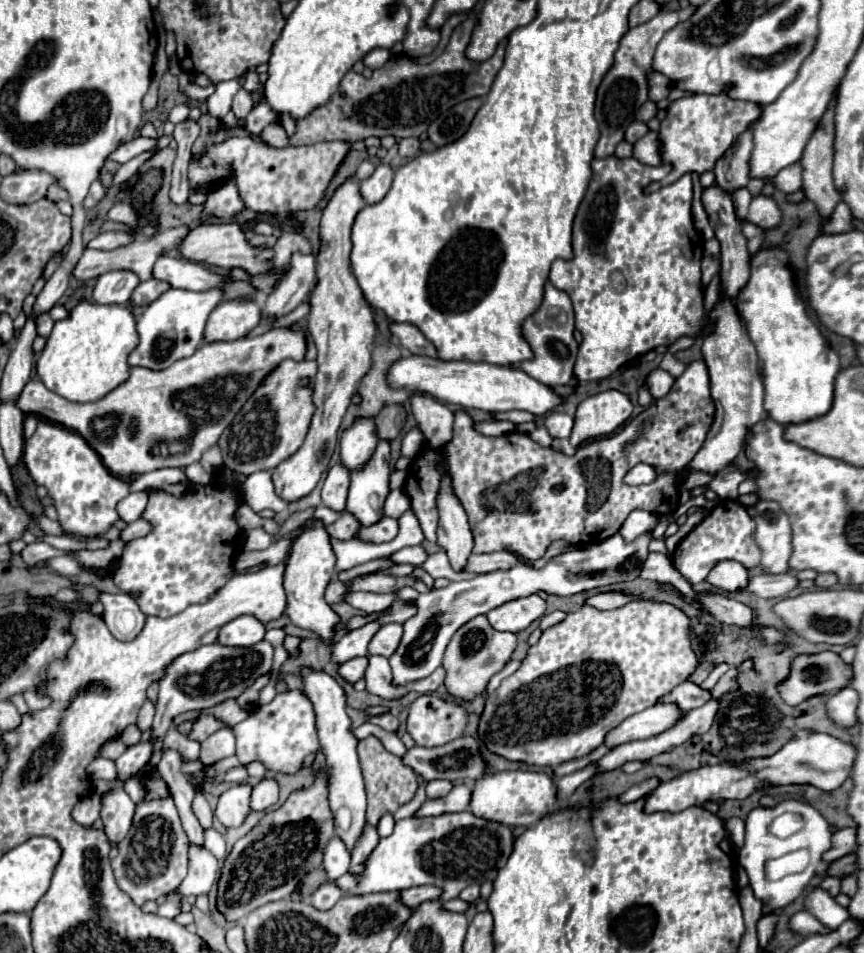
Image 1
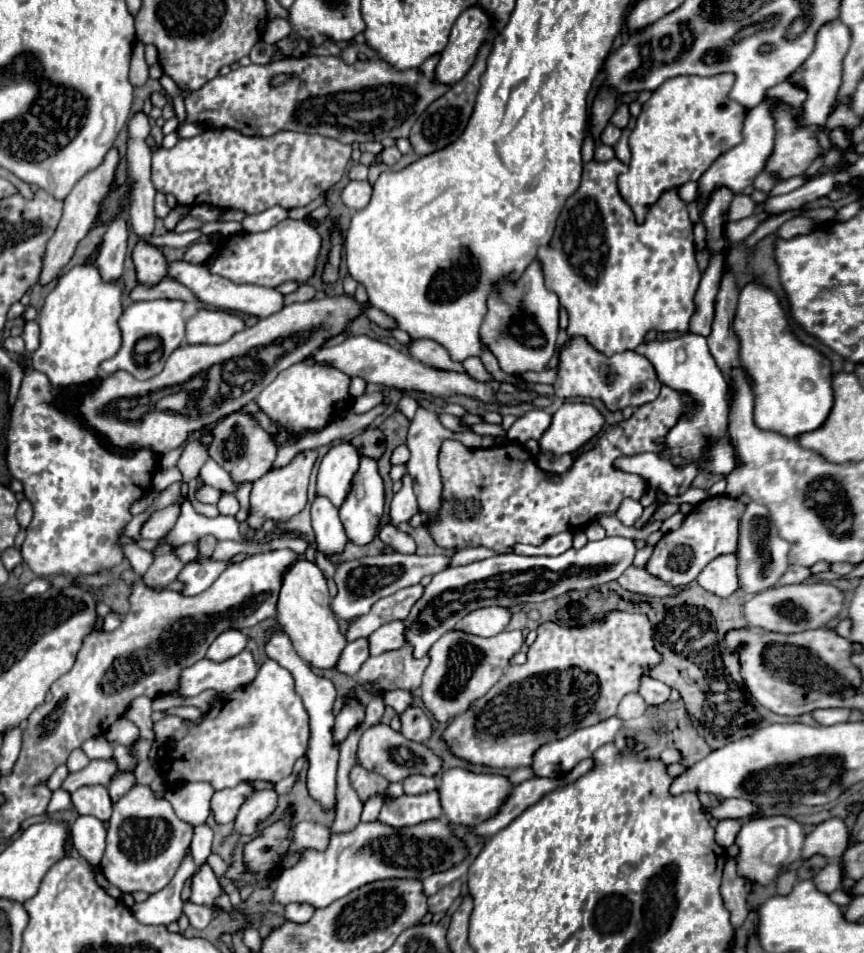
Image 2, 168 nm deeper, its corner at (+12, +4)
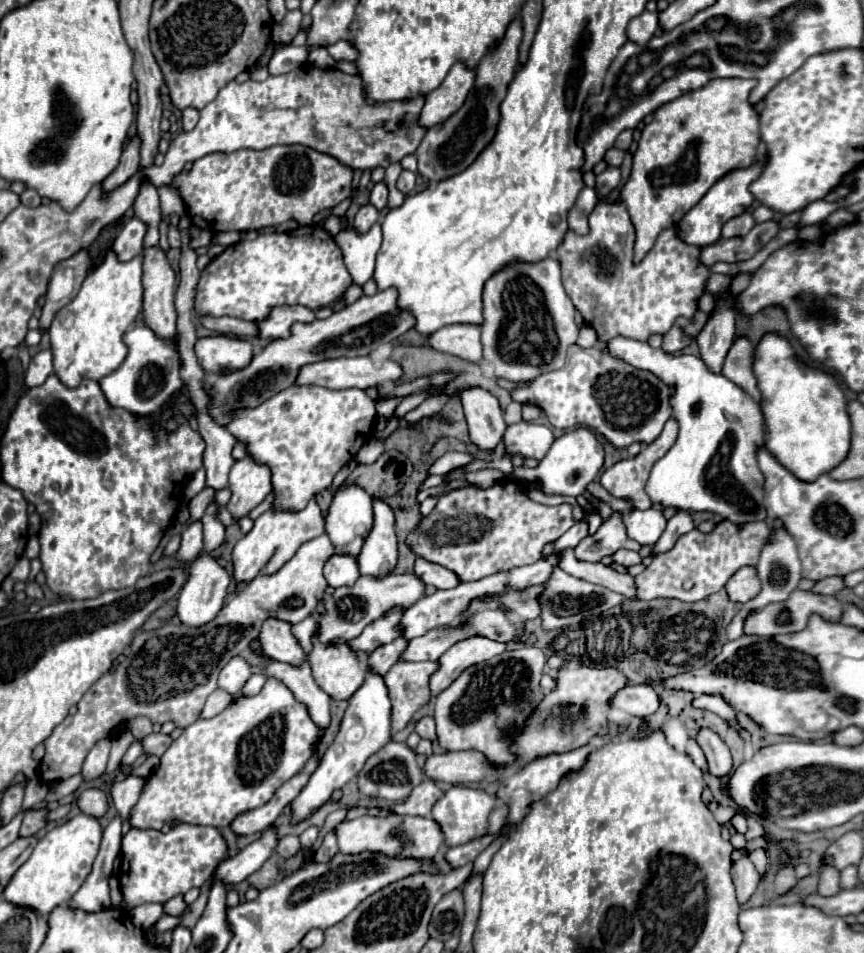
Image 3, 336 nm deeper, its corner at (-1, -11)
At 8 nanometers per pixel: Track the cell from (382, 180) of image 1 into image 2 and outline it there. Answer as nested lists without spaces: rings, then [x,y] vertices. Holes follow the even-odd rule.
[[[350,181],[342,191],[342,201],[352,211],[366,207],[370,197],[372,197],[372,185],[368,181]]]

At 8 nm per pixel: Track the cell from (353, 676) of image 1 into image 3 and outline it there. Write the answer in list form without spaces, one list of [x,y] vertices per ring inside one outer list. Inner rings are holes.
[[[399,636],[391,644],[383,644],[381,648],[377,648],[377,652],[369,654],[369,668],[377,668],[377,672],[381,672],[381,676],[383,676],[401,658],[407,644],[409,642],[403,636]]]

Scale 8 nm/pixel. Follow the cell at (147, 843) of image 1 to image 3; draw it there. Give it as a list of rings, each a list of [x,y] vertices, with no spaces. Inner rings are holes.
[[[179,824],[171,832],[135,830],[131,828],[123,838],[123,858],[119,870],[119,884],[123,900],[129,910],[147,902],[165,902],[189,888],[201,888],[227,854],[223,834],[213,826]]]

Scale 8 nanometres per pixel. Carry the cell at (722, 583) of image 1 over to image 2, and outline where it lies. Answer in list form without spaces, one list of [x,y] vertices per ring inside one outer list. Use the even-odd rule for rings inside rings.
[[[736,555],[716,557],[700,571],[696,581],[714,595],[720,595],[720,597],[732,595],[740,587],[740,581],[736,575]]]

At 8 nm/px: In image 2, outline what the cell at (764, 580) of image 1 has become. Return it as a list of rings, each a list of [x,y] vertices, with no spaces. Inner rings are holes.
[[[792,565],[782,577],[780,577],[780,585],[790,585],[790,583],[802,583],[810,577],[810,569],[800,567],[800,565]]]

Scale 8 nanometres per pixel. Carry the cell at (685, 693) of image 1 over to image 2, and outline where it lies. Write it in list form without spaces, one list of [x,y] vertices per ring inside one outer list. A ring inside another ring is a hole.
[[[644,677],[638,693],[640,693],[642,699],[646,701],[646,705],[660,705],[660,703],[668,701],[668,697],[670,697],[670,687],[668,687],[666,683],[662,683],[662,681]]]

